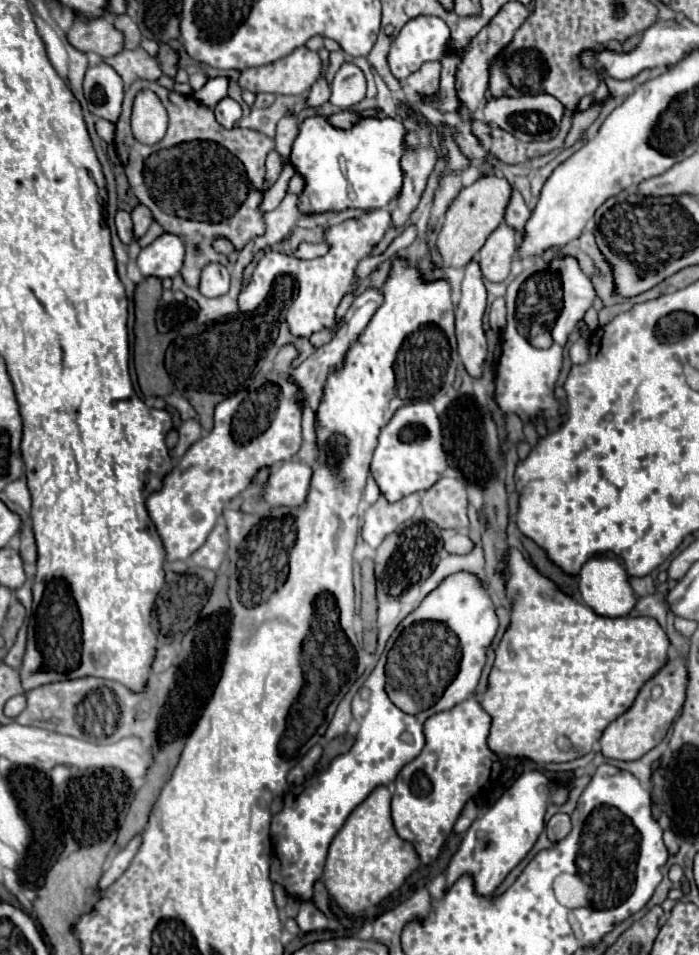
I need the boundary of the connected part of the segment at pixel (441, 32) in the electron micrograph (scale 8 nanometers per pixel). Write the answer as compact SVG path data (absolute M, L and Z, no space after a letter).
M417 16L413 20L409 20L401 32L393 38L389 54L387 54L387 64L391 68L391 74L403 82L409 74L413 74L415 70L419 70L419 66L427 60L441 60L443 54L449 50L449 42L451 42L451 34L449 28L445 26L445 22L437 16Z

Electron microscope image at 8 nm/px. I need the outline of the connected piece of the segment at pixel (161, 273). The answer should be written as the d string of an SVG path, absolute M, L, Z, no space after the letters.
M161 234L153 244L141 250L137 256L137 268L143 278L173 278L183 266L183 254L185 246L181 246L181 238L175 234Z

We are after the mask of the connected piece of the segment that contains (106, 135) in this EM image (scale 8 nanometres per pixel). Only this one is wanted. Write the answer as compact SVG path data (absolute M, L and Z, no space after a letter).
M101 119L96 123L95 128L99 137L102 138L107 144L114 143L115 124Z

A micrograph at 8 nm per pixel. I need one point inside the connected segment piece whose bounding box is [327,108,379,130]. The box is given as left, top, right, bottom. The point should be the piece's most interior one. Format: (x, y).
(342, 120)

